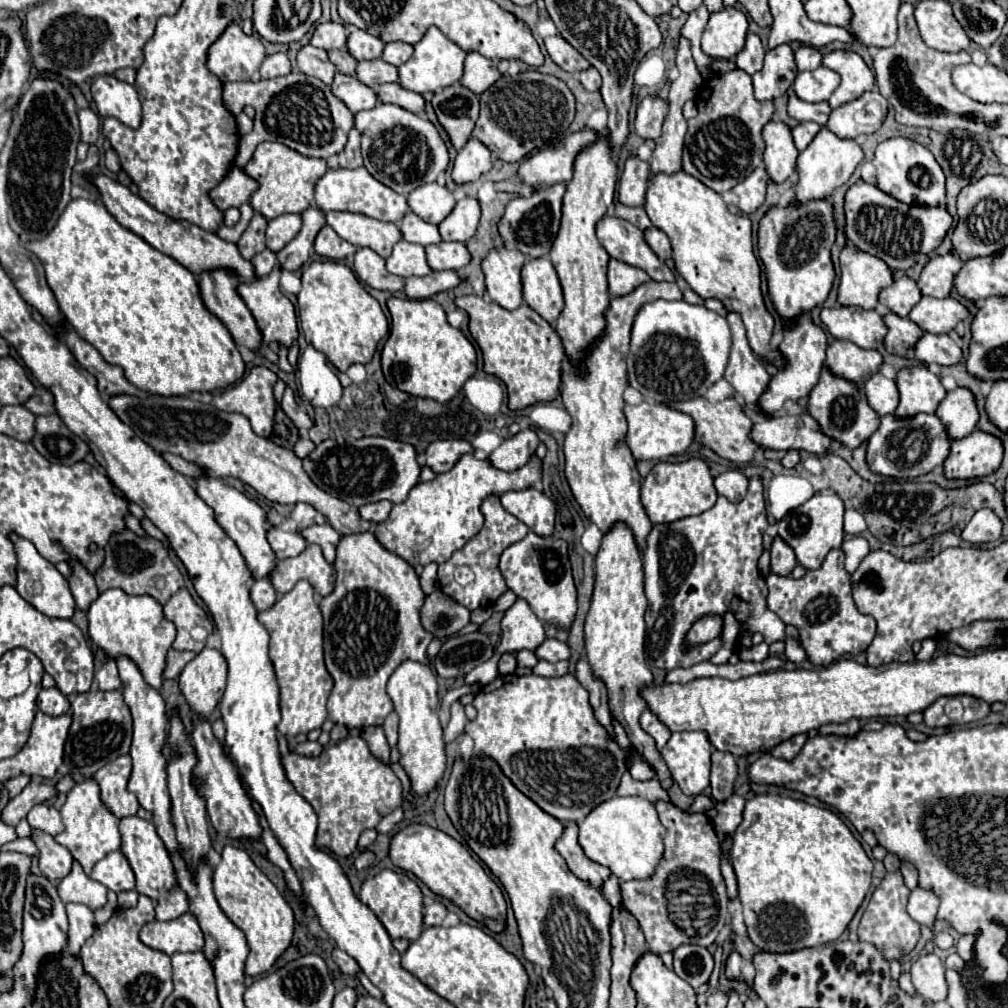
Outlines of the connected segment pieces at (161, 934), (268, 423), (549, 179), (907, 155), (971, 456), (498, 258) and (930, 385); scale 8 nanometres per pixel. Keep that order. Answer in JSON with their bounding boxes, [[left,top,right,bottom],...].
[[139,912,205,956],[211,366,277,438],[517,128,597,188],[873,138,945,206],[943,430,1003,478],[481,248,525,310],[895,366,947,416]]

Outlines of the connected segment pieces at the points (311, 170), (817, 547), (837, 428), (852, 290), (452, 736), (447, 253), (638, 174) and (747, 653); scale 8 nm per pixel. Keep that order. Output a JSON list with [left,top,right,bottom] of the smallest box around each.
[[245,142,329,218],[777,492,845,570],[807,368,879,450],[839,244,893,310],[445,700,465,744],[425,242,471,270],[617,158,649,206],[739,642,769,662]]

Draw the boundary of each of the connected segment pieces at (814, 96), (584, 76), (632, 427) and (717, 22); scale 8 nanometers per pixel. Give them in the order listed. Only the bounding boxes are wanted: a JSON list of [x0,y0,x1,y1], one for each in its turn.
[[793,66,839,102],[579,66,601,90],[623,386,695,460],[703,8,747,60]]

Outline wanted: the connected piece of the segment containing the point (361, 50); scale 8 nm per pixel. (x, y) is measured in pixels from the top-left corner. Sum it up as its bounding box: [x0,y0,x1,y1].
[347,26,383,60]

